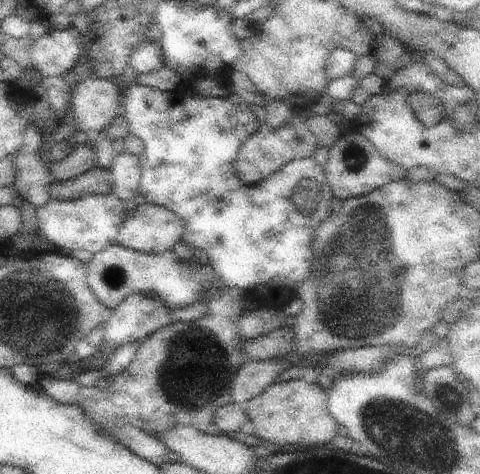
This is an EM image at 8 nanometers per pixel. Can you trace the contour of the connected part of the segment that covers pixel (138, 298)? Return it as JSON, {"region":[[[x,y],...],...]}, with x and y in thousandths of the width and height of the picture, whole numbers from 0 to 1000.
{"region":[[[273,618],[233,654],[231,667],[215,690],[210,724],[235,728],[242,736],[263,724],[281,724],[281,717],[308,711],[315,703],[323,703],[352,681],[356,681],[354,652],[344,648],[344,639],[331,627],[302,622],[302,618]]]}

